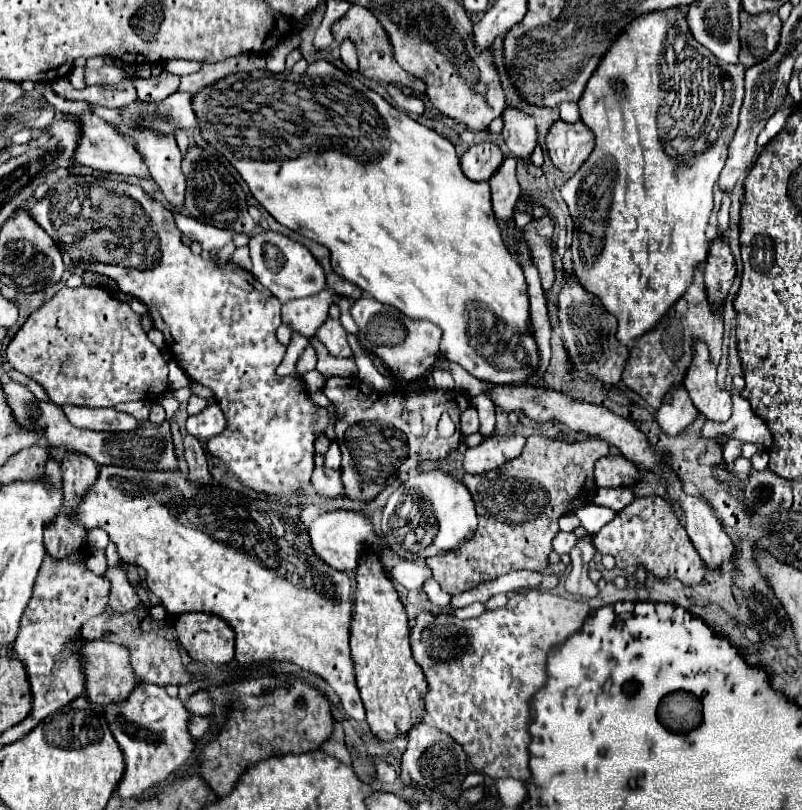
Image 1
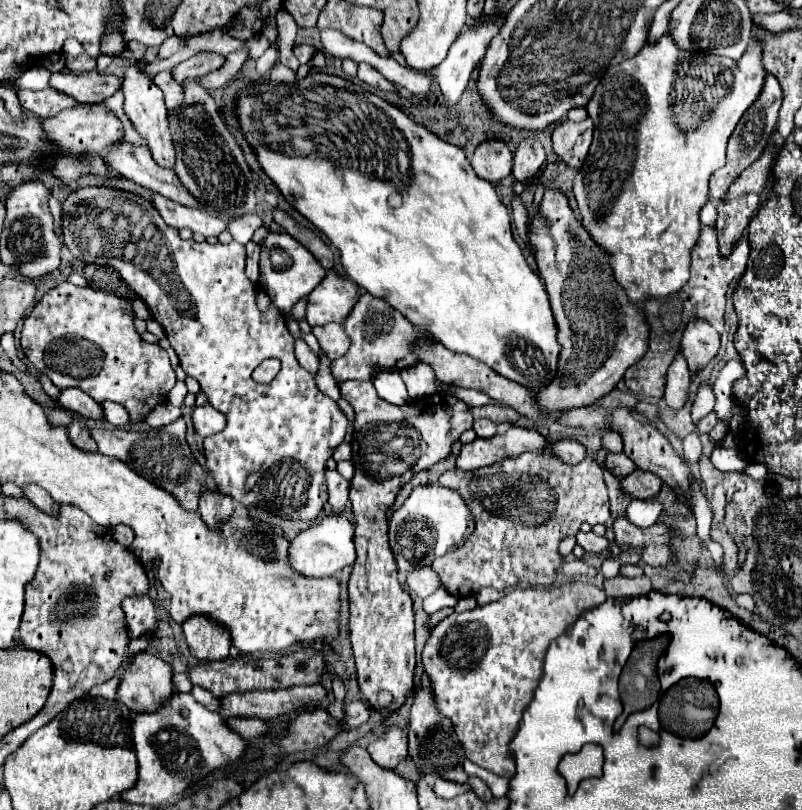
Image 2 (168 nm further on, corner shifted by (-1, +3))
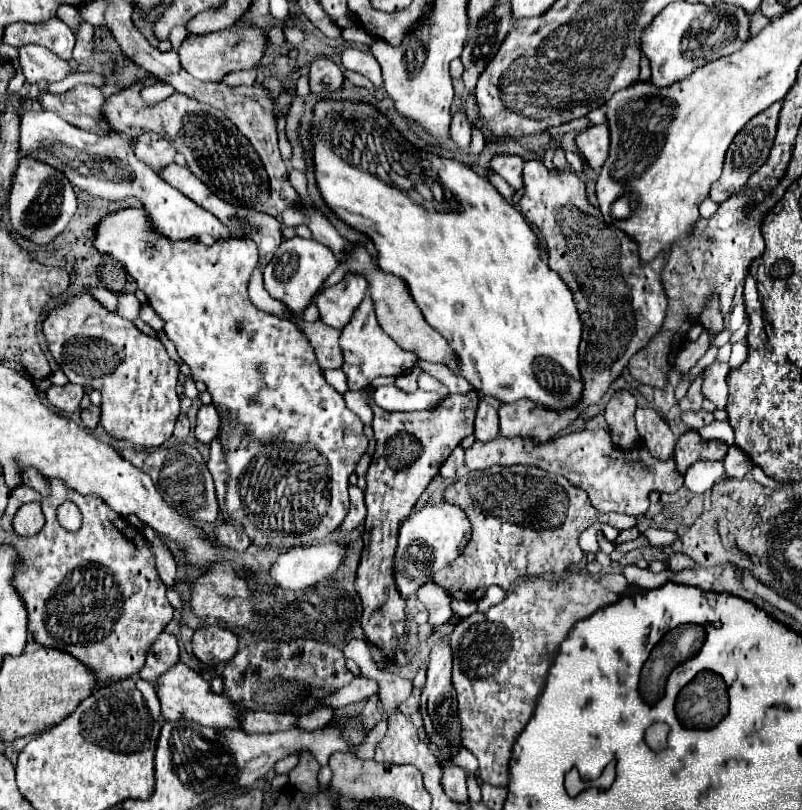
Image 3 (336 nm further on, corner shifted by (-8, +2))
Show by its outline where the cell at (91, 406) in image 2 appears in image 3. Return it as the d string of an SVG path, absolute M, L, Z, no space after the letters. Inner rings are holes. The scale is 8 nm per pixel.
M49 385L47 391L47 401L57 407L59 411L65 411L65 413L75 413L79 411L79 403L83 399L83 387L81 385L65 385L65 387L57 387L57 385Z

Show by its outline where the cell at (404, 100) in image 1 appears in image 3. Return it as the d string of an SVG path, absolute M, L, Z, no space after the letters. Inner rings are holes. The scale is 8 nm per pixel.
M347 47L343 53L341 53L341 63L347 71L355 71L355 73L361 73L365 77L369 77L375 87L381 87L381 67L379 63L375 61L375 57L367 51L361 51L361 49L355 49L355 47Z

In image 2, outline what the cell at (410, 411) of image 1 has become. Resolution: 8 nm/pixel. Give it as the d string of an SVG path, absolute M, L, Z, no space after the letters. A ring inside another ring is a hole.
M344 380L338 382L340 396L350 402L354 408L354 424L366 424L362 430L356 430L352 434L352 464L354 464L354 478L350 484L350 502L356 516L356 532L354 532L354 546L356 546L356 562L352 568L352 576L348 582L350 592L350 640L354 648L354 660L358 670L358 686L370 706L384 718L398 712L402 704L408 698L408 692L414 690L414 612L412 612L412 600L406 590L400 588L396 580L396 560L392 556L392 550L388 546L388 524L386 524L386 510L394 502L400 488L410 480L410 472L416 474L416 470L426 470L434 466L436 462L444 460L450 454L452 444L460 438L464 430L472 426L472 414L470 408L454 398L448 392L432 394L424 398L408 400L402 406L388 404L378 398L376 388L370 380ZM380 690L392 692L394 700L388 710L382 710L376 704L376 696Z

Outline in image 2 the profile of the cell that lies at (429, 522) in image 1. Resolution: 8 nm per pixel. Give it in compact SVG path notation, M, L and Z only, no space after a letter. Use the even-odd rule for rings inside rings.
M440 484L416 486L406 502L392 512L388 520L390 548L402 572L410 572L416 566L432 564L434 558L444 556L448 550L458 548L474 532L474 518L464 504L462 496Z

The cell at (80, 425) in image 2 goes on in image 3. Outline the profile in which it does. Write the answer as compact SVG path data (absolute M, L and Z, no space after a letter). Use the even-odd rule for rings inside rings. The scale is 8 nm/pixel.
M91 405L91 407L83 409L83 411L81 411L81 421L83 421L83 425L85 425L87 429L95 429L97 423L99 423L99 407Z

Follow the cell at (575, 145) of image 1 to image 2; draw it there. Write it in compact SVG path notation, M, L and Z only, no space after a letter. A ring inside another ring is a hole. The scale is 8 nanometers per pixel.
M590 118L582 122L572 122L572 120L560 122L552 132L552 148L556 156L566 166L580 168L588 154L592 132L594 132L594 124Z

